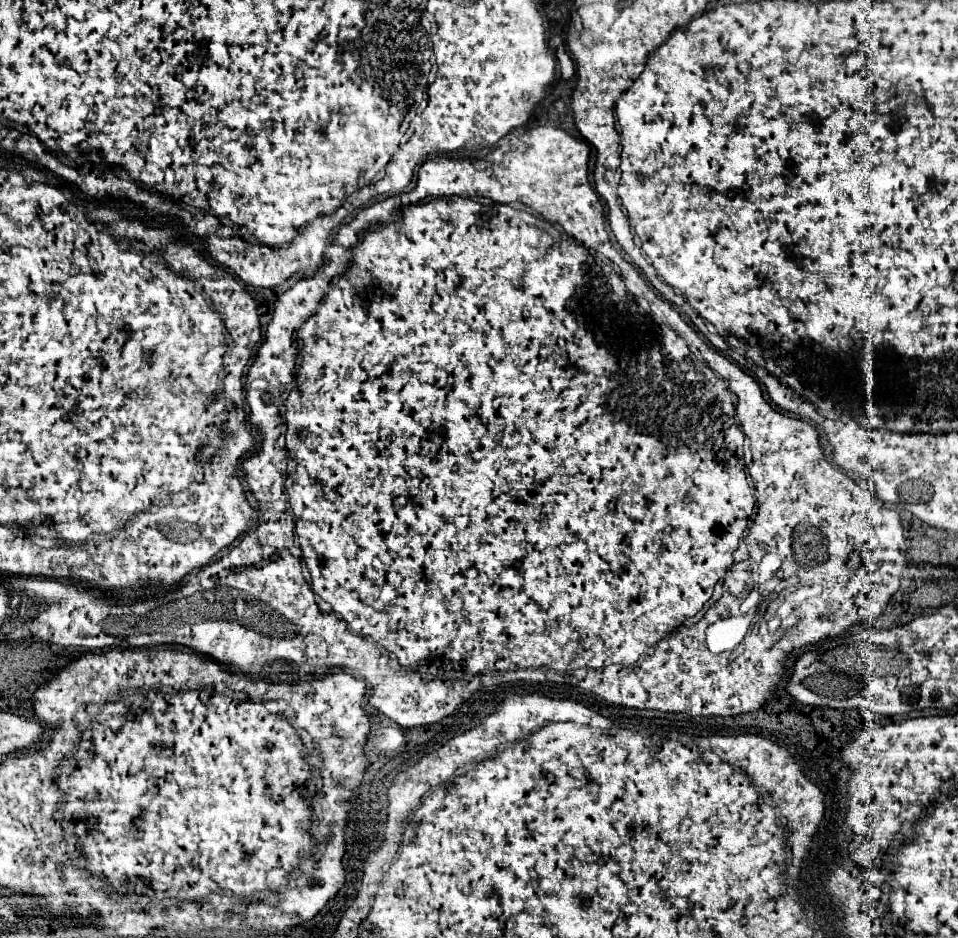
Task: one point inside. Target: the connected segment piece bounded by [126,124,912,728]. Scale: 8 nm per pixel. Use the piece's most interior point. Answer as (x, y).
(531, 470)

